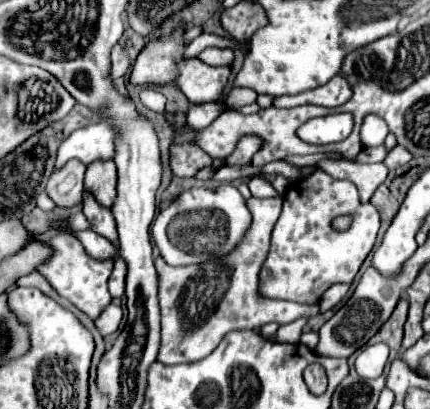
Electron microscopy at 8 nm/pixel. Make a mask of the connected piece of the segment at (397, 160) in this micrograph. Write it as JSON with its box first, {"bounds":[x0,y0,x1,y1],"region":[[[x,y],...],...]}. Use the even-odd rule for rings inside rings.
{"bounds":[383,145,413,171],"region":[[[395,145],[395,147],[389,151],[389,155],[387,155],[387,159],[385,159],[383,163],[387,165],[387,169],[393,171],[401,167],[401,165],[405,165],[409,159],[413,159],[413,155],[411,155],[405,147]]]}

